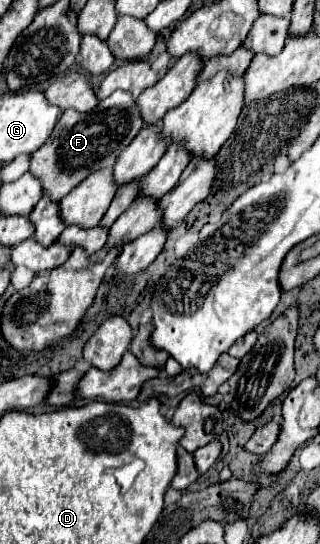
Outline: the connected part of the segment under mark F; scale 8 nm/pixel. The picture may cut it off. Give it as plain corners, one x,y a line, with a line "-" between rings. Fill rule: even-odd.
114,91
110,97
102,99
94,111
64,111
60,115
50,141
32,155
30,163
30,173
40,181
44,195
50,197
52,203
66,197
90,173
108,169
116,163
124,147
130,145
142,129
142,119
138,117
138,109
134,109
134,101
136,99
130,97
130,93

